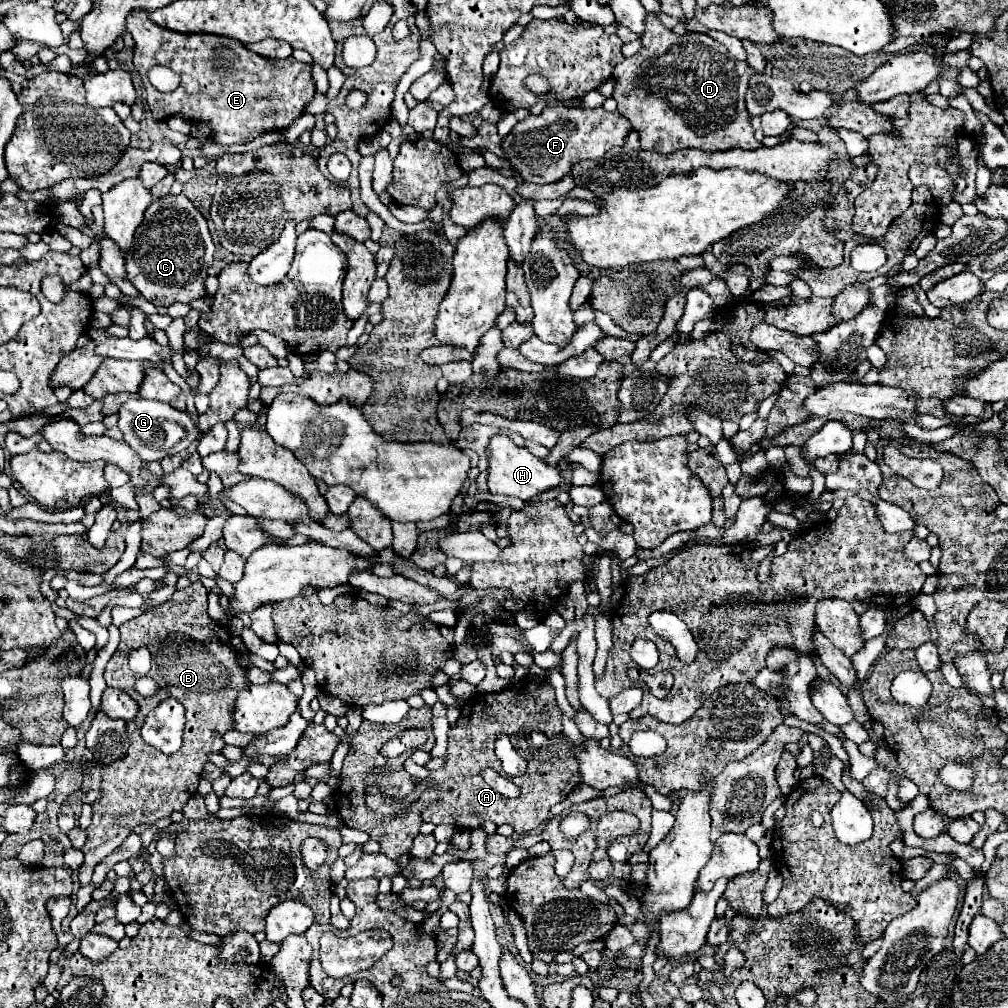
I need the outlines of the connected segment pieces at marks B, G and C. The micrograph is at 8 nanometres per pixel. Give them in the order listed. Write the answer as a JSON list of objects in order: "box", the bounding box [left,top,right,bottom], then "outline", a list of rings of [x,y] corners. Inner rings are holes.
[{"box":[78,581,248,885],"outline":[[[196,581],[176,591],[174,597],[164,605],[150,609],[120,627],[120,645],[104,669],[104,679],[108,687],[122,689],[132,699],[136,699],[140,703],[140,711],[136,719],[128,721],[128,735],[132,743],[126,757],[102,767],[102,797],[92,805],[92,827],[88,827],[88,841],[82,847],[86,859],[78,869],[80,885],[90,885],[94,867],[116,847],[120,847],[136,825],[154,823],[158,819],[170,817],[174,811],[182,811],[184,803],[198,789],[198,779],[202,775],[204,763],[208,763],[208,755],[220,753],[220,749],[226,745],[222,735],[232,729],[230,713],[238,691],[248,685],[248,679],[246,671],[236,663],[238,651],[230,645],[230,635],[206,613],[206,595],[208,591],[204,585]],[[142,645],[152,653],[152,669],[148,677],[160,685],[160,689],[152,695],[158,699],[156,705],[172,697],[186,709],[182,747],[174,755],[160,753],[140,737],[140,727],[150,709],[150,697],[134,695],[134,677],[128,675],[128,655]]]},{"box":[118,399,202,461],"outline":[[[128,399],[124,403],[124,407],[120,409],[120,421],[118,421],[118,427],[122,429],[124,433],[124,441],[136,451],[140,453],[142,461],[162,461],[162,457],[166,455],[174,455],[174,453],[182,453],[190,447],[192,441],[198,441],[202,437],[202,431],[192,423],[192,417],[184,411],[178,411],[174,409],[172,405],[168,403],[160,403],[160,401],[148,401],[148,399]],[[164,421],[170,421],[170,423],[178,423],[186,429],[186,437],[180,439],[178,443],[170,443],[168,439],[168,433],[164,429]]]},{"box":[126,195,214,307],"outline":[[[164,195],[156,199],[144,213],[144,221],[134,233],[134,243],[126,253],[126,273],[130,283],[144,299],[156,307],[172,303],[190,303],[206,295],[204,279],[212,265],[214,241],[204,215],[184,195]]]}]

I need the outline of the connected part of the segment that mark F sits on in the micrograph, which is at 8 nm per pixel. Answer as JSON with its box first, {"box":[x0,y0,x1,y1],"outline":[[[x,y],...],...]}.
{"box":[502,105,632,183],"outline":[[[548,105],[540,115],[528,115],[502,139],[504,157],[520,173],[524,183],[556,183],[584,159],[602,159],[612,147],[622,147],[632,125],[618,111],[608,113],[602,107],[564,107]]]}

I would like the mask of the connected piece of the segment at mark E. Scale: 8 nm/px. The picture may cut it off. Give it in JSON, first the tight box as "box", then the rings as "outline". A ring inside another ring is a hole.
{"box":[126,11,316,145],"outline":[[[136,11],[128,15],[126,29],[132,33],[134,39],[134,67],[140,73],[144,87],[148,91],[148,107],[156,119],[166,119],[174,113],[184,115],[194,125],[206,123],[214,129],[214,139],[220,145],[232,145],[232,143],[248,143],[256,139],[258,135],[266,131],[282,131],[286,129],[294,119],[298,119],[304,113],[304,107],[308,101],[312,101],[316,89],[312,81],[312,63],[300,63],[294,57],[282,59],[282,61],[270,61],[264,59],[252,51],[248,51],[244,45],[240,45],[234,39],[218,37],[218,35],[184,35],[170,29],[164,29],[150,21],[146,11]],[[164,65],[170,67],[174,73],[180,75],[180,87],[170,93],[160,93],[152,83],[148,81],[148,69]]]}

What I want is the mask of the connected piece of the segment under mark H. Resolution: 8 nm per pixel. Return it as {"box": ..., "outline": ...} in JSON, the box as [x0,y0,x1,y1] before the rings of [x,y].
{"box":[488,435,560,501],"outline":[[[492,435],[488,449],[490,449],[488,489],[494,495],[502,493],[502,495],[512,495],[512,497],[520,497],[522,501],[528,501],[534,495],[544,493],[544,491],[548,491],[560,483],[560,469],[542,463],[528,449],[514,445],[514,441],[508,435]]]}

